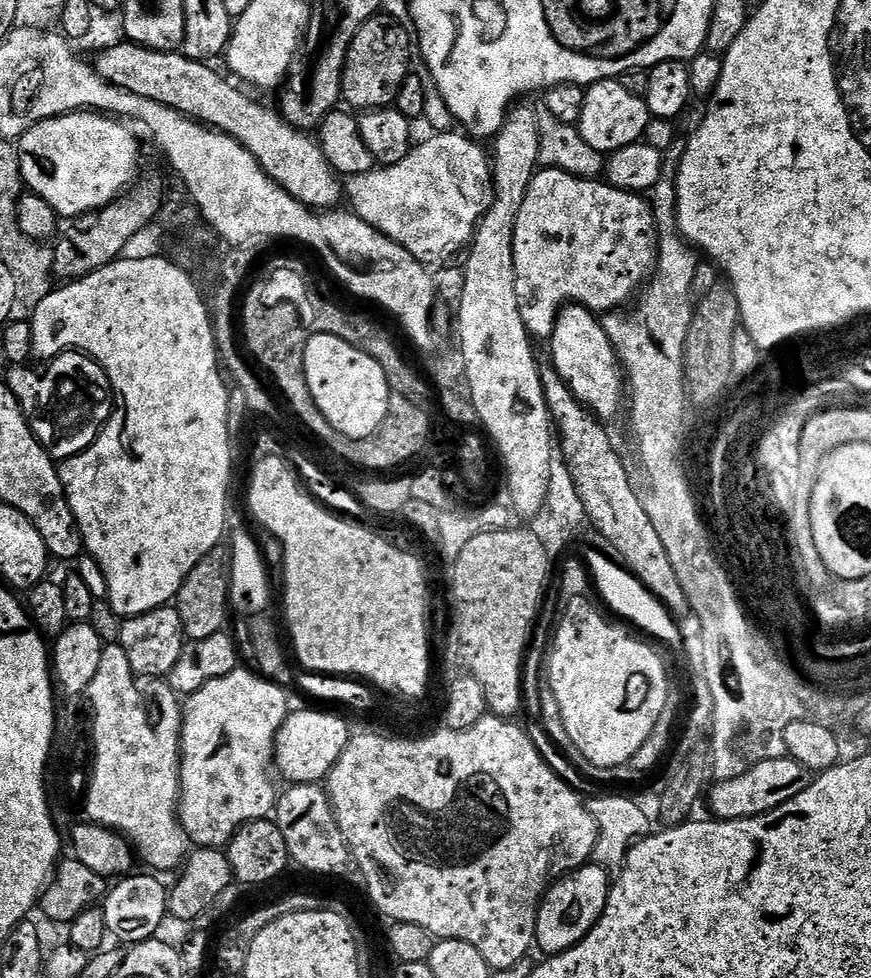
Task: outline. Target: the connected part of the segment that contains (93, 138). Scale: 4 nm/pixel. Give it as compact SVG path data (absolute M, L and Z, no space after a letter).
M89 110L38 122L18 140L23 183L45 199L60 218L99 212L123 196L137 179L140 144L127 126L111 115Z

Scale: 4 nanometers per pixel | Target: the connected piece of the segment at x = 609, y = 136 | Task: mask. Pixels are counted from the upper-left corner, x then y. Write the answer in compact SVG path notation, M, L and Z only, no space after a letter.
M619 79L600 80L591 85L584 93L584 105L581 108L579 131L586 142L594 150L603 154L611 154L631 144L644 140L644 132L648 128L650 113L648 103L643 95L631 92Z

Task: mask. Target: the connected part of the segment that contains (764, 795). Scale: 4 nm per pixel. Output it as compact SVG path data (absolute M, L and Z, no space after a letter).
M791 758L756 761L753 768L746 770L746 774L738 774L738 778L716 780L707 793L706 804L708 800L712 807L711 815L717 820L754 818L790 802L790 798L802 794L802 790L806 790L813 779L813 773L806 766Z

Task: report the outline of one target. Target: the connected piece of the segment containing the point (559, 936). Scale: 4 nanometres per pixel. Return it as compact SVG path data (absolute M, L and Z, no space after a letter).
M589 862L566 876L561 876L544 894L540 909L536 915L537 949L541 948L548 956L557 956L559 952L570 950L578 942L582 942L592 933L592 928L599 924L600 917L607 913L606 902L610 876L604 868L599 868L596 862Z

